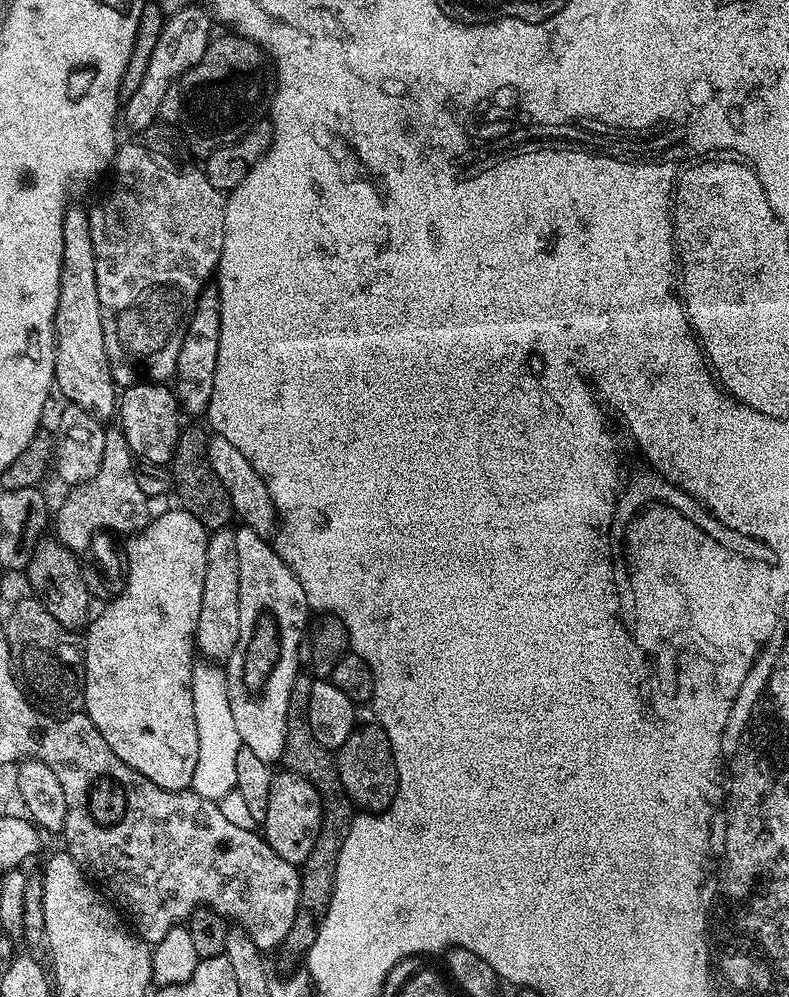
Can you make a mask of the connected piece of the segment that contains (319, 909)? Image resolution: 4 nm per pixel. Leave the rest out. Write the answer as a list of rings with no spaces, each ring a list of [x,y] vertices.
[[[297,675],[288,699],[288,737],[284,747],[282,764],[289,772],[297,772],[306,778],[318,790],[322,806],[322,822],[320,833],[314,842],[314,850],[310,850],[310,858],[302,865],[300,874],[300,915],[296,917],[296,925],[290,930],[282,945],[283,951],[292,956],[303,957],[314,946],[318,921],[327,912],[332,901],[332,888],[336,885],[338,858],[342,846],[346,842],[346,834],[354,819],[354,805],[348,799],[342,786],[342,778],[336,769],[335,755],[329,749],[323,748],[314,738],[308,721],[308,703],[313,681],[307,675]]]

